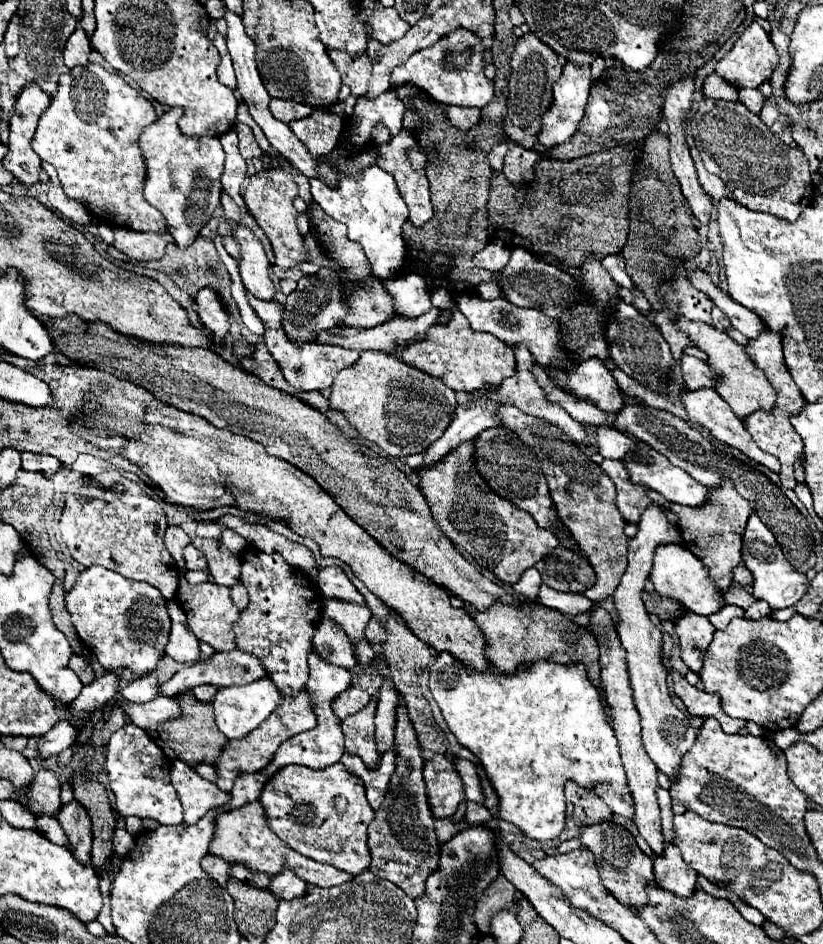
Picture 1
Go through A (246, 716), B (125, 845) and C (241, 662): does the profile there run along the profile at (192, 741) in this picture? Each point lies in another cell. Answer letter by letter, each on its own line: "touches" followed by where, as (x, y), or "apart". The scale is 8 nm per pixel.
A: touches (217, 725)
B: apart
C: touches (184, 693)

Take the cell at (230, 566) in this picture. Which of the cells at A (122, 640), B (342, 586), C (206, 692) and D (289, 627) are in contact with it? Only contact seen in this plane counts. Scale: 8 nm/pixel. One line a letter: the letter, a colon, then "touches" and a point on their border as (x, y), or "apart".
A: apart
B: apart
C: apart
D: touches (241, 568)

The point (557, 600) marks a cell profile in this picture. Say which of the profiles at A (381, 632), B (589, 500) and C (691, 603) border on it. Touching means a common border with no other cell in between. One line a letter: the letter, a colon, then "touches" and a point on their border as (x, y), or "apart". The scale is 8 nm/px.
A: apart
B: touches (587, 597)
C: apart

